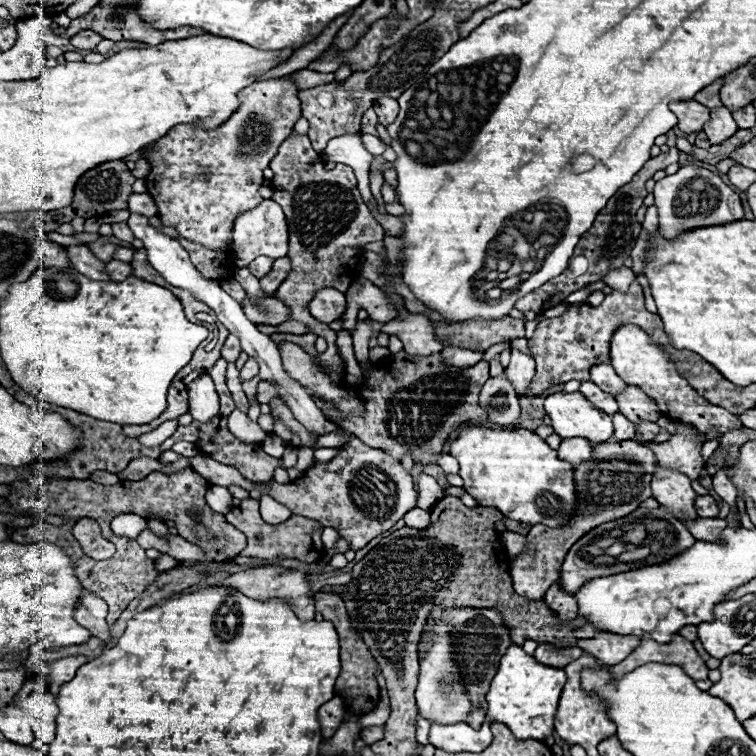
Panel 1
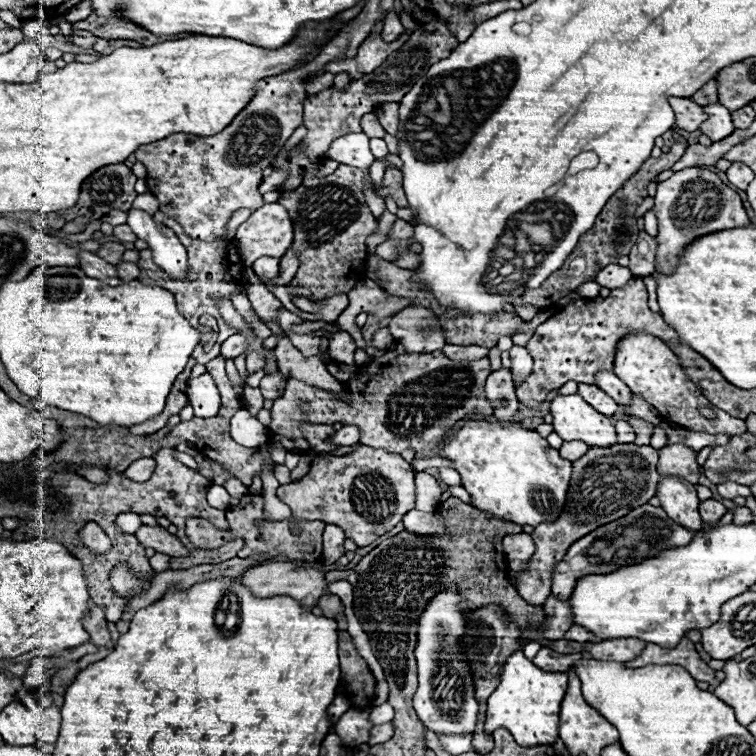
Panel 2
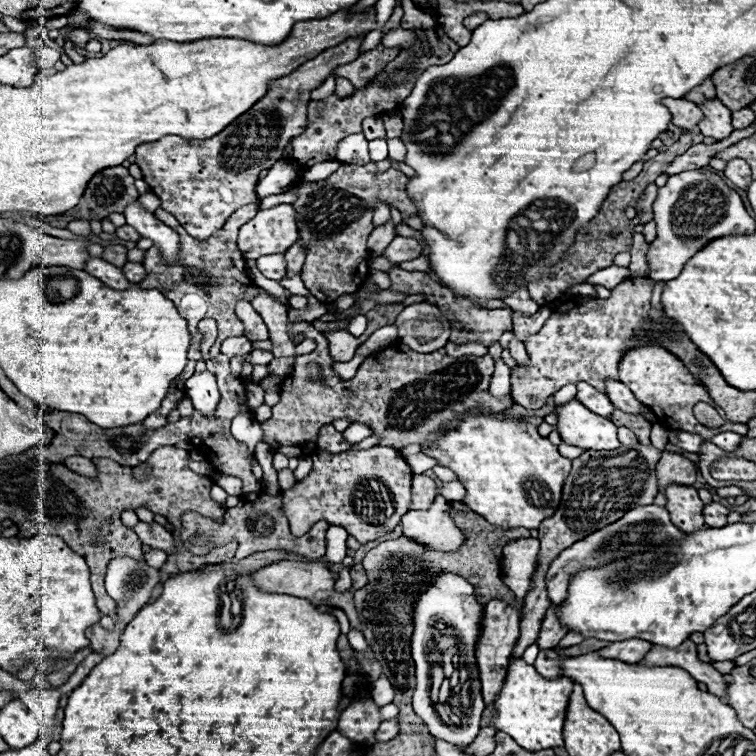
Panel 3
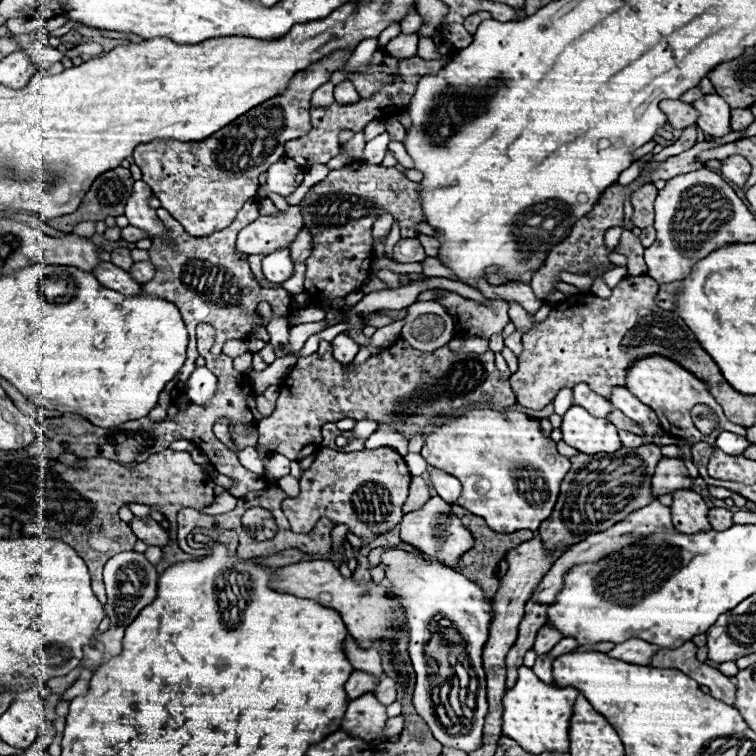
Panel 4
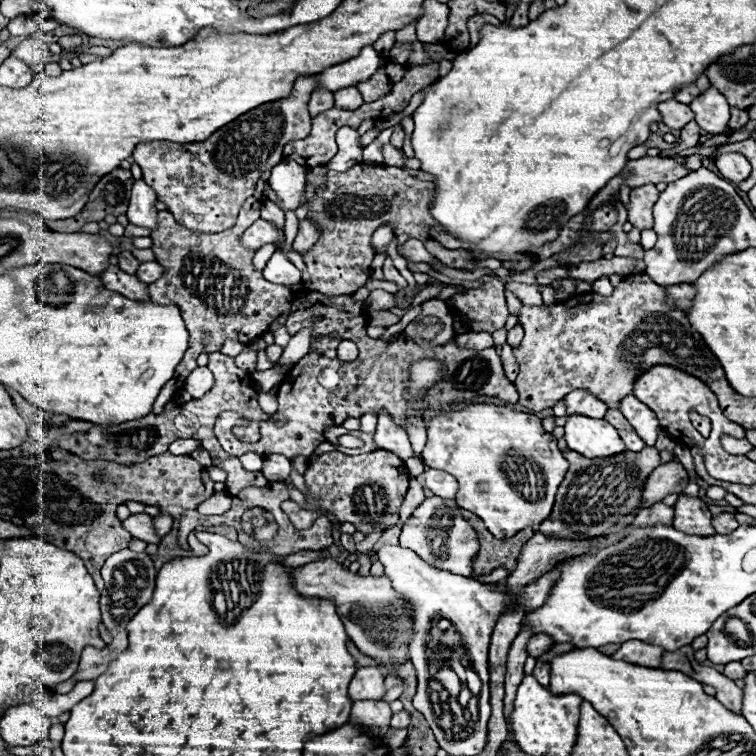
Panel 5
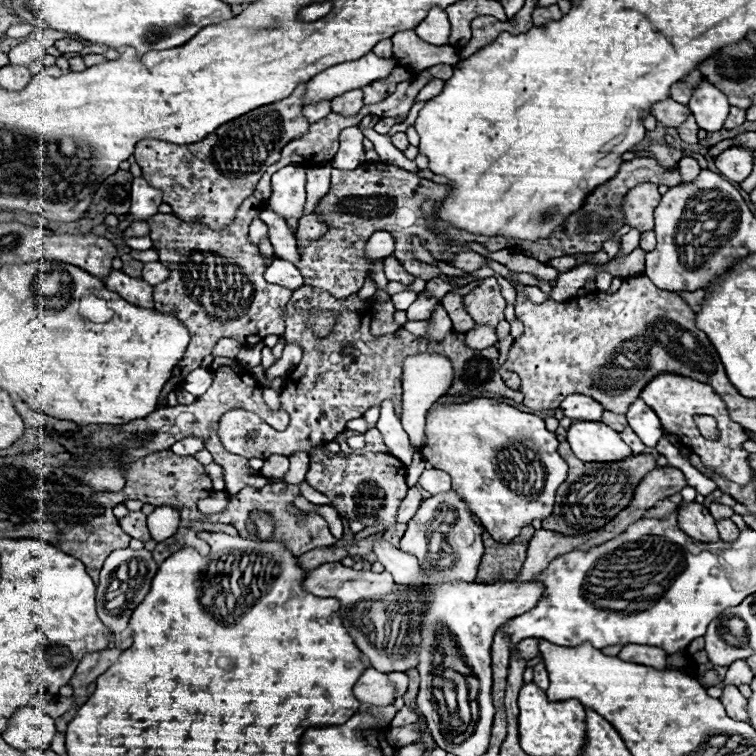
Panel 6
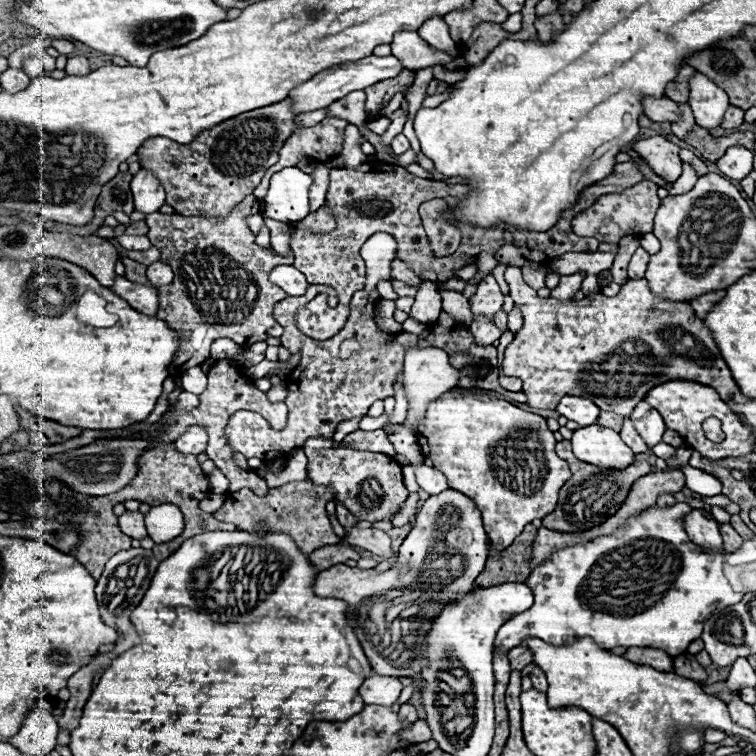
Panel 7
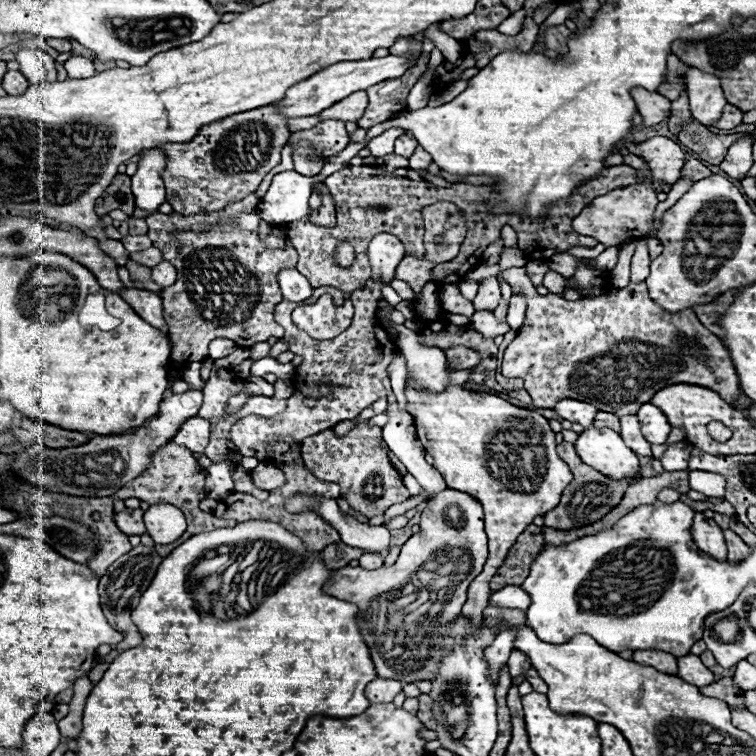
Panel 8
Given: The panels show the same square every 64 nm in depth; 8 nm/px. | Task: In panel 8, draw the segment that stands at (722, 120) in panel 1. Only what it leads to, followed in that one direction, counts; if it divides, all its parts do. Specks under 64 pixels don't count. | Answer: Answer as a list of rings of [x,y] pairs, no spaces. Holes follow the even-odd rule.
[[[698,68],[688,70],[686,92],[694,120],[704,126],[712,126],[722,116],[722,108],[728,104],[720,88],[720,80],[716,76],[700,72]]]

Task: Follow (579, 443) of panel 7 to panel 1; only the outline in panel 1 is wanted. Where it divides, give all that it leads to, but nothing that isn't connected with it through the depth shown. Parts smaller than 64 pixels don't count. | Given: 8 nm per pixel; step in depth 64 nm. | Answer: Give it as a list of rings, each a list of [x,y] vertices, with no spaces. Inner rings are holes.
[[[556,392],[546,396],[544,410],[552,418],[552,428],[562,438],[588,438],[592,444],[608,442],[612,438],[612,416],[598,412],[580,392]]]

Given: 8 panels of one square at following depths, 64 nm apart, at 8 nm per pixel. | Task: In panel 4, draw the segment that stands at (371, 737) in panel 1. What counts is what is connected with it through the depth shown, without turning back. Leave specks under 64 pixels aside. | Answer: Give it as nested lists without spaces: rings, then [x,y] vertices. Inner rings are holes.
[[[396,716],[396,718],[388,718],[388,722],[386,722],[386,726],[384,726],[384,738],[386,740],[390,740],[390,738],[394,738],[394,736],[398,736],[400,732],[402,732],[402,724],[404,724],[404,718],[402,716]]]

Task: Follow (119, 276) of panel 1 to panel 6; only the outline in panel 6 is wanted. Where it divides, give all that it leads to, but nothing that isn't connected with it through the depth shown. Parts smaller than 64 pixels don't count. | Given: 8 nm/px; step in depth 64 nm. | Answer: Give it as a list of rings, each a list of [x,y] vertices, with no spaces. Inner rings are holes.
[[[148,262],[148,264],[144,264],[144,268],[142,268],[142,280],[146,280],[148,284],[160,284],[162,280],[166,280],[170,276],[170,272],[168,272],[168,268],[166,266],[162,266],[160,262]]]

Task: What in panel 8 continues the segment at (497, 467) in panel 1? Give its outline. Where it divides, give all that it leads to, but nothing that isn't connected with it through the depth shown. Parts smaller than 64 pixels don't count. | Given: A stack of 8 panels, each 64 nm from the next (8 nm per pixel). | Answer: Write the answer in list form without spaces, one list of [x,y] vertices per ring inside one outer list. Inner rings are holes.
[[[406,384],[406,398],[410,404],[410,398],[414,396],[414,422],[418,436],[424,436],[424,448],[426,452],[434,458],[434,468],[444,474],[444,480],[448,488],[466,492],[474,496],[482,506],[484,506],[484,522],[486,522],[486,534],[488,534],[488,546],[490,554],[484,564],[482,574],[470,584],[468,590],[468,600],[462,608],[462,614],[468,616],[474,624],[480,622],[482,610],[488,604],[490,588],[488,582],[496,574],[498,564],[504,562],[508,550],[514,546],[516,538],[524,532],[524,528],[536,518],[544,516],[550,512],[550,508],[556,508],[560,502],[560,494],[570,484],[572,472],[564,460],[558,458],[556,454],[556,442],[554,442],[554,432],[548,426],[548,420],[540,416],[538,412],[518,408],[506,400],[502,400],[496,394],[488,392],[478,392],[463,385],[449,385],[440,394],[424,394],[416,392],[414,386]]]

